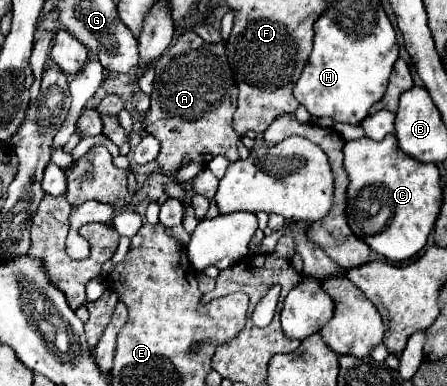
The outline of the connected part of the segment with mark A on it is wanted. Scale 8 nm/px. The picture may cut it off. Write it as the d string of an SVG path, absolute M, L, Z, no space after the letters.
M187 29L179 39L155 61L155 83L151 93L151 107L145 113L147 133L153 135L161 143L161 153L157 157L159 167L169 173L183 167L183 159L189 163L201 163L203 167L217 155L235 161L237 155L237 139L239 135L233 131L233 113L237 107L237 85L227 61L227 51L223 43L205 43L195 31Z

